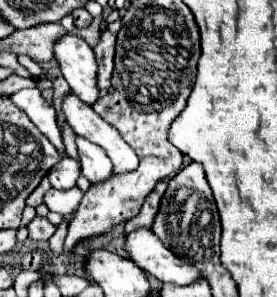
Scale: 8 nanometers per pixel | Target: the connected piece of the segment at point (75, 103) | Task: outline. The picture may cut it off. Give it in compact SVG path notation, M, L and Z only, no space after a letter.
M73 93L63 99L63 115L79 137L85 137L87 141L93 141L95 145L101 145L101 149L105 149L105 153L113 161L115 173L131 173L133 169L137 169L139 157L125 143L119 131L105 119L101 119L93 111L93 107L79 101Z

